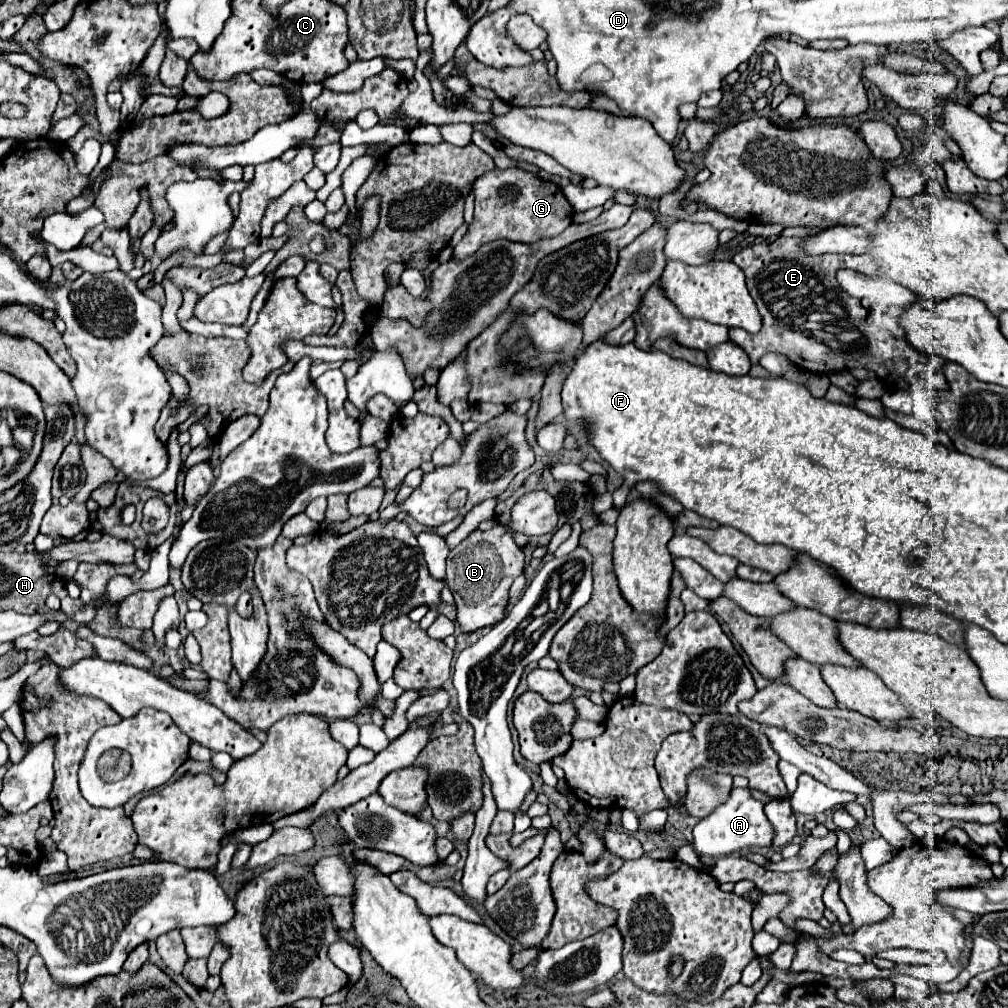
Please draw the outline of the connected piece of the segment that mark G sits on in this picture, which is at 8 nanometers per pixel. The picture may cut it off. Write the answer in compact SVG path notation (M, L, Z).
M492 169L488 175L476 179L472 191L476 197L474 221L468 225L464 239L454 247L456 261L474 255L484 243L496 239L536 243L540 239L560 235L574 217L574 209L558 185L522 169Z

